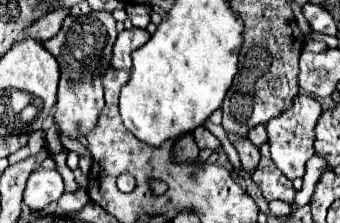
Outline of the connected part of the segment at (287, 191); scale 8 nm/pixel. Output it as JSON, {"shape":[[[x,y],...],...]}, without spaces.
{"shape":[[[267,142],[259,150],[261,150],[261,164],[257,166],[257,172],[251,174],[251,178],[255,180],[255,184],[259,184],[263,198],[267,202],[283,200],[289,206],[293,206],[295,194],[297,194],[297,190],[293,188],[293,182],[289,182],[289,178],[285,178],[285,174],[281,174],[281,170],[277,170],[275,162],[271,160]]]}

